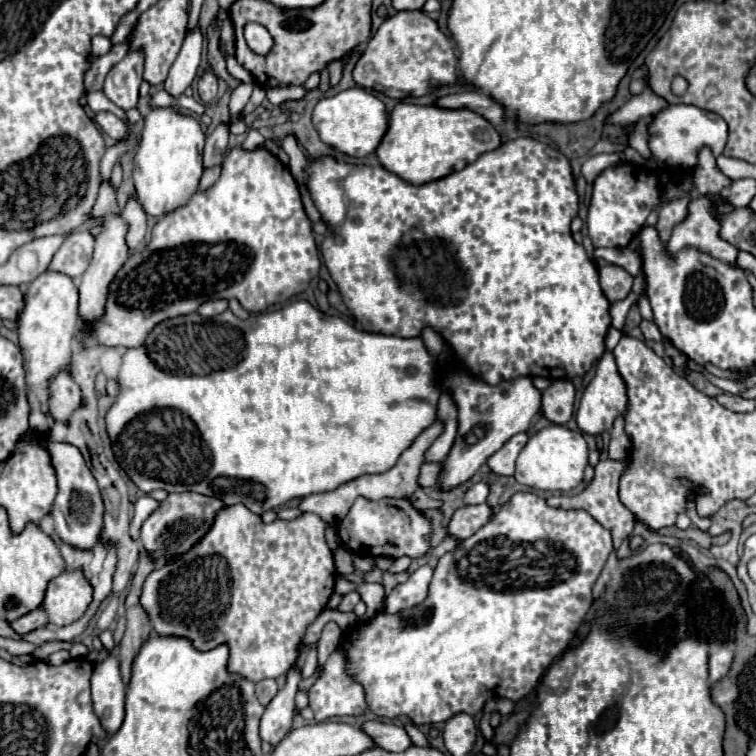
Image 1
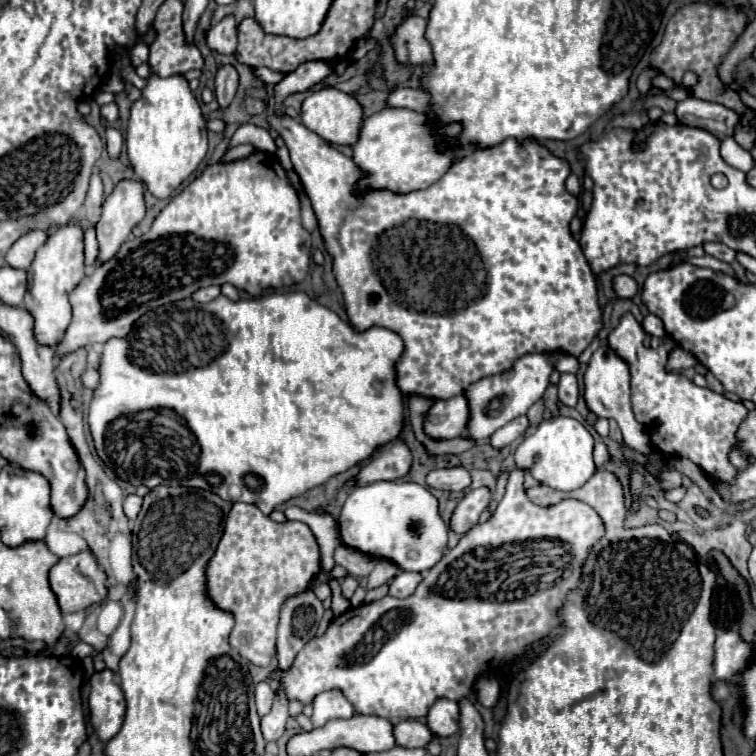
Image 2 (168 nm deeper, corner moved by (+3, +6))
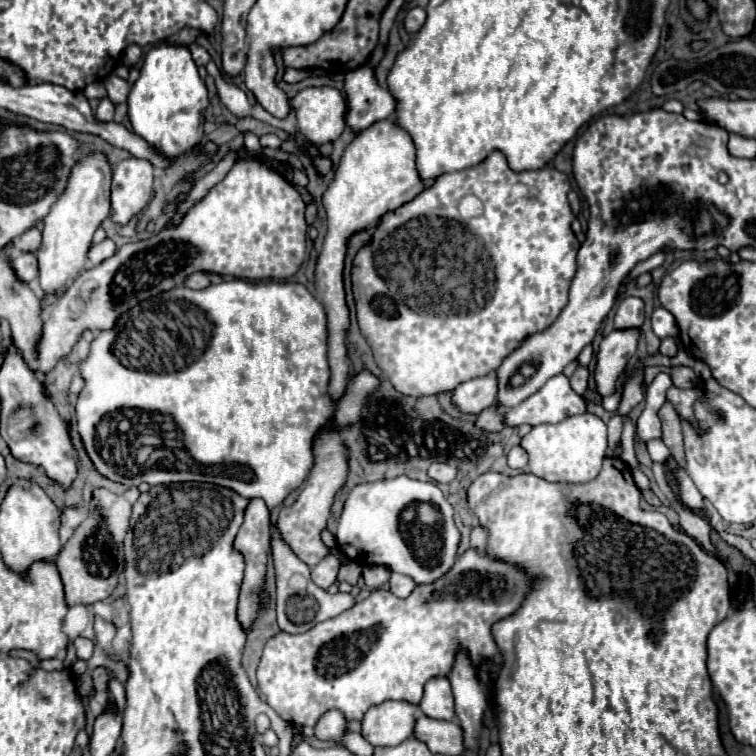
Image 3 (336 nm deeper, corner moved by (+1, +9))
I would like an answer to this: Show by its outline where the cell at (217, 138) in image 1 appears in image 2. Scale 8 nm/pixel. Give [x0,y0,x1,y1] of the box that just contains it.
[216,65,238,111]

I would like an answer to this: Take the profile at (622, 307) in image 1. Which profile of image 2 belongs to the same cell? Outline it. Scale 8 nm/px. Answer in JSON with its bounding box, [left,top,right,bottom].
[608,315,748,485]

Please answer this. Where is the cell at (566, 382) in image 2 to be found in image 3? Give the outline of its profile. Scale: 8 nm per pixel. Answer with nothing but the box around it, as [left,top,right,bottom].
[570,366,590,394]

